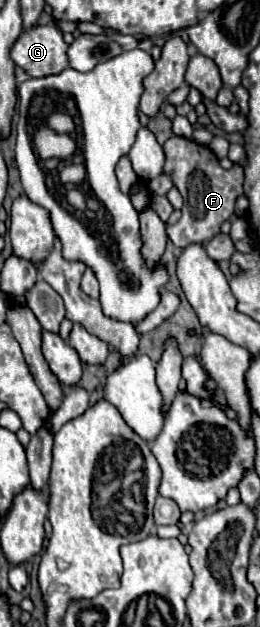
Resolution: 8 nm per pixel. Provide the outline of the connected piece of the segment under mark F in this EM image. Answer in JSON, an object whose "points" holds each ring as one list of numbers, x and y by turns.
{"points":[[170,137,164,143,164,155,166,155,164,173,172,175,174,185,180,189,184,197,180,221,166,227,168,239,180,249,184,249,188,243,210,241,214,235,220,233,220,225,234,213,236,197,242,195,244,171,240,167,222,169,218,157,206,145,198,145,184,137]]}

